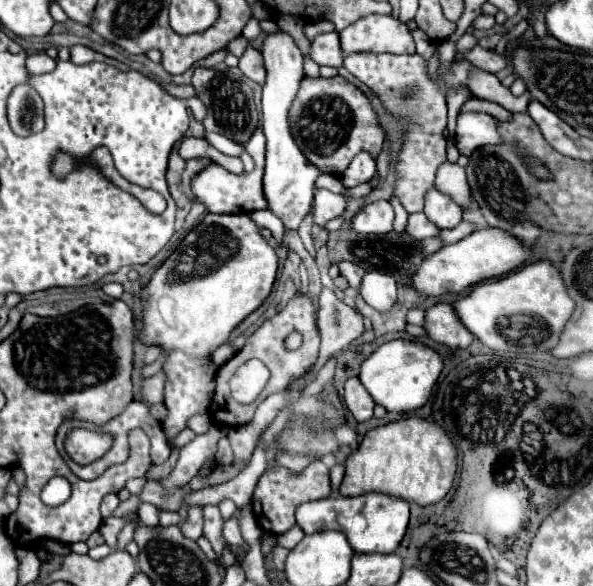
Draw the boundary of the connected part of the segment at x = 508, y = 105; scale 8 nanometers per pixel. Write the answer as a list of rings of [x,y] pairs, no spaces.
[[[480,68],[470,70],[468,88],[476,98],[496,102],[496,104],[500,104],[502,108],[506,108],[512,114],[526,112],[526,104],[530,102],[530,94],[522,94],[518,98],[512,96],[512,92],[508,88],[504,88],[494,74],[490,74],[486,70],[480,70]]]

